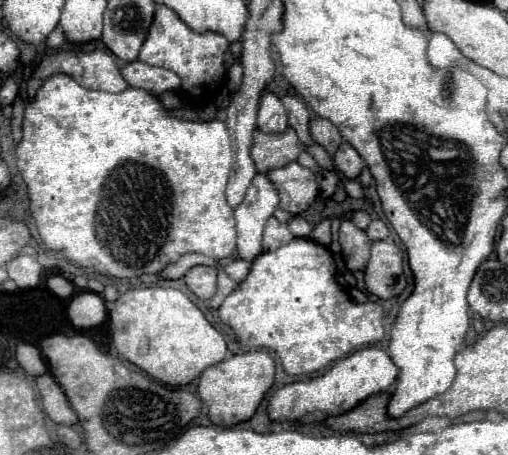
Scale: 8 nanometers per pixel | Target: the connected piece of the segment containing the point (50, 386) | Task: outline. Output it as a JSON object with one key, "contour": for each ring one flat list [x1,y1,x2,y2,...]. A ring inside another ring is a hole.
{"contour":[[44,374,36,378,36,386,42,394,42,404,46,414,58,422,58,424,66,424,66,426,74,426,78,424,78,416,72,410,66,394,62,392,62,388,58,386,58,382,54,380,52,374]]}

